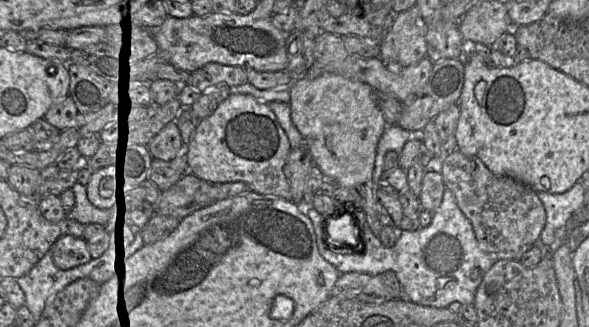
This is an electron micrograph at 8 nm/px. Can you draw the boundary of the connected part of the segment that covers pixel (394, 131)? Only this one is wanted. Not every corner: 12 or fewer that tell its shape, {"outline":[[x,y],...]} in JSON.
{"outline":[[388,125],[381,136],[373,171],[380,186],[385,155],[401,153],[411,140],[423,142],[422,130]]}

